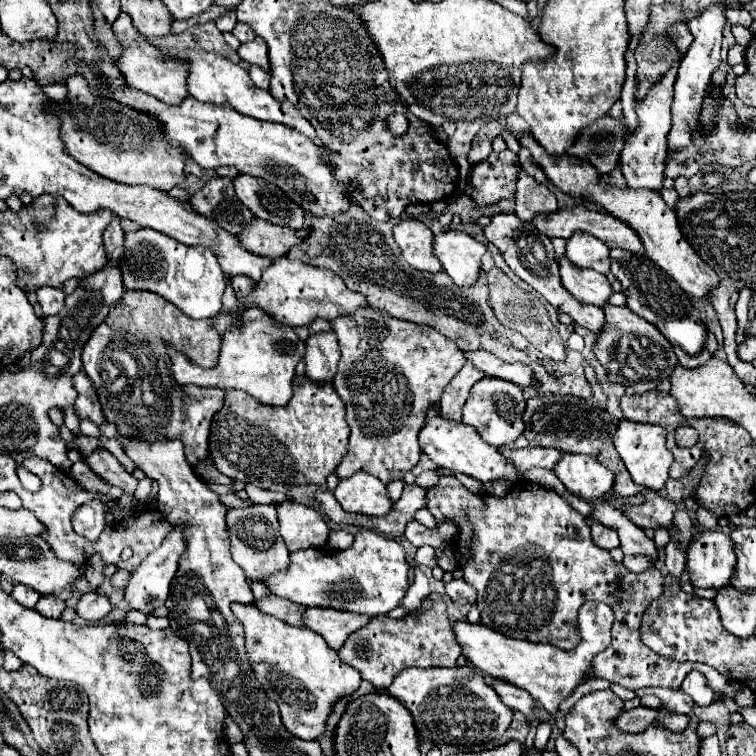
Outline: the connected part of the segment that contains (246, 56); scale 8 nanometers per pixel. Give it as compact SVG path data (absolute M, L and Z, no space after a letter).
M254 38L252 42L246 42L238 50L240 58L248 64L256 64L258 68L270 72L270 62L268 62L268 46L262 38Z

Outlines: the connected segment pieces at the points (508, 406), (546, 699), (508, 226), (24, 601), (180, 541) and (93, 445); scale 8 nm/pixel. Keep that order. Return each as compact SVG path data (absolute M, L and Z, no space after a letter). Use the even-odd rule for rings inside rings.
M484 378L472 386L470 396L462 408L462 422L472 426L484 442L494 446L510 446L524 432L524 408L526 400L522 396L522 388L500 378Z
M586 602L582 604L580 614L582 614L582 640L570 652L564 652L550 644L534 644L528 640L508 638L504 634L492 632L492 628L486 628L480 622L470 624L466 620L456 620L452 624L452 630L456 642L462 648L464 658L470 660L474 668L492 678L516 684L518 688L526 690L536 702L540 702L550 714L556 714L562 698L568 698L576 686L586 682L586 672L590 672L592 668L592 658L610 644L610 626L614 620L614 612L608 608L608 604Z
M496 214L496 216L492 216L492 222L484 228L484 236L488 238L488 242L492 242L500 250L502 258L514 270L514 274L520 280L524 280L528 286L532 286L538 294L542 294L558 312L568 314L576 324L580 324L592 332L600 332L604 328L602 308L594 308L592 304L582 304L582 302L574 300L574 296L570 296L570 292L566 292L566 288L562 288L552 242L550 242L550 238L542 236L530 222L522 222L516 214Z
M16 584L16 586L14 586L14 592L12 592L12 598L14 598L18 604L22 604L24 608L34 608L36 602L38 602L38 598L40 598L40 594L34 592L32 588L26 588L26 586L22 586L22 584Z
M174 526L174 530L166 536L162 546L158 550L150 552L150 556L146 556L146 560L142 560L142 564L132 572L132 576L124 588L124 598L132 610L138 610L138 612L150 616L152 610L164 606L164 602L170 594L170 582L178 568L178 558L184 550L186 550L186 540L184 540L182 528Z
M76 436L74 438L74 442L78 442L78 450L80 450L80 454L90 454L90 452L94 452L96 448L100 448L100 440L98 438L88 438L88 436Z

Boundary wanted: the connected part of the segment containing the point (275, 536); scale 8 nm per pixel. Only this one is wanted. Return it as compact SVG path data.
M262 504L248 508L230 508L226 512L226 526L230 536L230 550L234 562L246 572L248 580L260 582L274 572L280 572L288 566L288 548L278 532L278 504Z

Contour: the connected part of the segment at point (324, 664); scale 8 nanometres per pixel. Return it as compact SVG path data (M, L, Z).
M232 604L232 612L244 626L246 650L256 680L262 684L268 698L278 702L284 726L302 740L316 740L326 734L326 720L332 706L360 688L360 672L346 666L336 650L308 628L294 628L274 616L262 614L254 604Z

